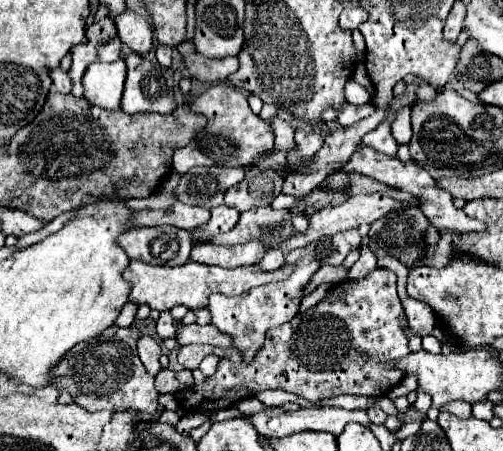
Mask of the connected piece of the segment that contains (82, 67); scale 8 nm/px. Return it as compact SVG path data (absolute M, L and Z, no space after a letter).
M107 16L101 18L99 22L87 26L87 42L77 44L71 50L73 62L69 68L69 78L73 82L73 96L83 96L83 86L81 78L87 70L89 64L93 62L113 62L121 58L121 40L115 28L115 22Z

